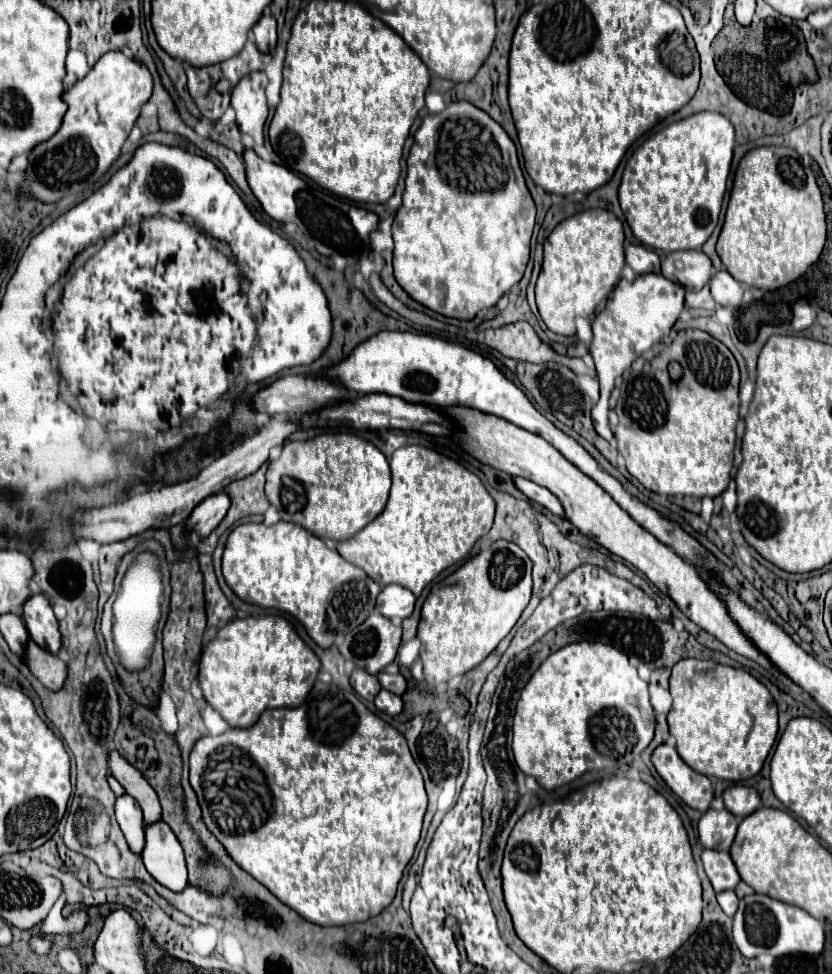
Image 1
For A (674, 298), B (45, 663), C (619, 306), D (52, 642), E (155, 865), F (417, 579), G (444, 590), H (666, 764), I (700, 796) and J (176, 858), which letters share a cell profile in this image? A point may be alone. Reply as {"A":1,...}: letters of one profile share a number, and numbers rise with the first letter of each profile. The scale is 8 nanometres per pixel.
{"A":1,"B":2,"C":1,"D":3,"E":4,"F":5,"G":6,"H":7,"I":7,"J":4}

